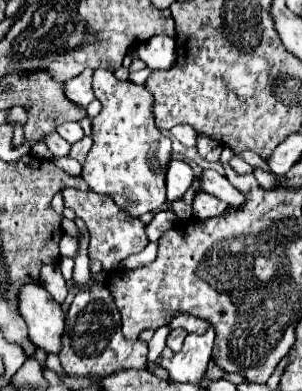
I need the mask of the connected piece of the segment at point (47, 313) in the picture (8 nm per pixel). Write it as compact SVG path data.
M23 283L19 287L17 307L27 323L31 343L47 353L57 353L65 315L51 293L39 283Z

